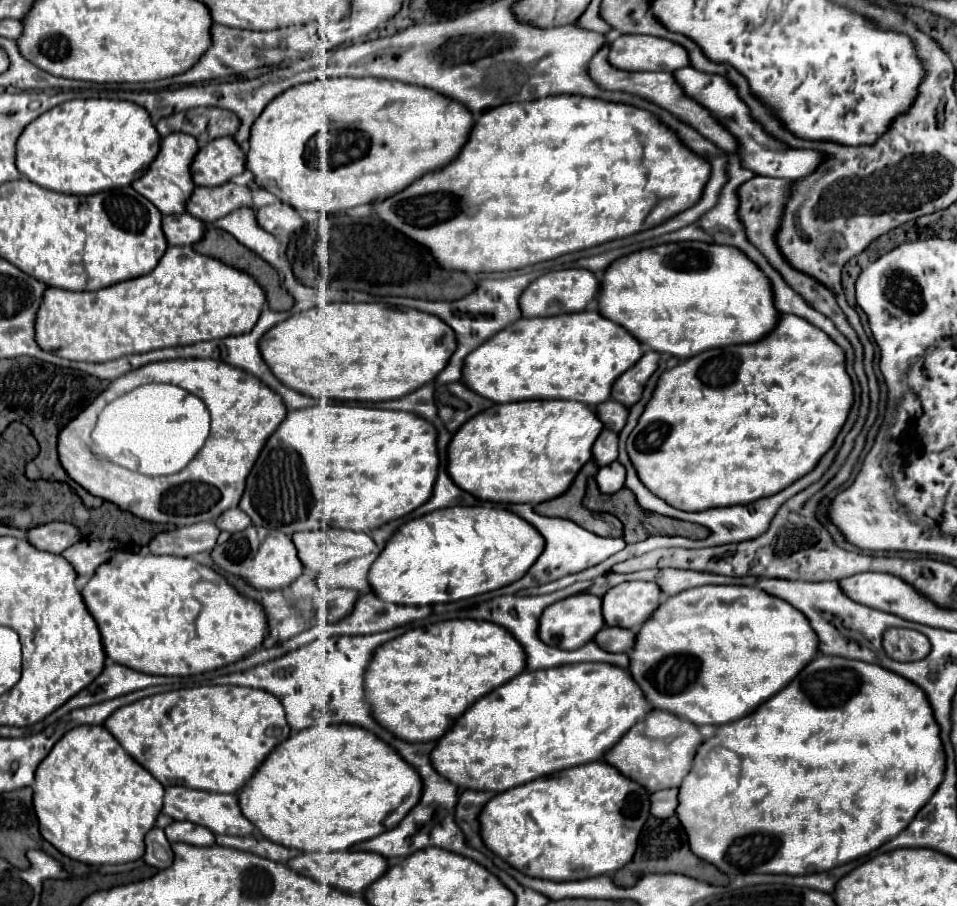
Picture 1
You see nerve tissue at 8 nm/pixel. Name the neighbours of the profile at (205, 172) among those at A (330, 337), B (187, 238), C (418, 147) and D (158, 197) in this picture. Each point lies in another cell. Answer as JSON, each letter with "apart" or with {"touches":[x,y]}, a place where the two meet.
{"A":"apart","B":"apart","C":{"touches":[245,159]},"D":{"touches":[189,168]}}

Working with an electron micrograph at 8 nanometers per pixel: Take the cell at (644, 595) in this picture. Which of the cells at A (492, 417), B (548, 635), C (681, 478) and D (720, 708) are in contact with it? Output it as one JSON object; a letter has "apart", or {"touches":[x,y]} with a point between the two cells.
{"A":"apart","B":{"touches":[601,612]},"C":"apart","D":{"touches":[651,612]}}

